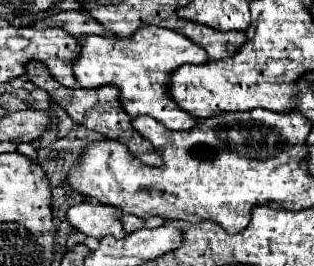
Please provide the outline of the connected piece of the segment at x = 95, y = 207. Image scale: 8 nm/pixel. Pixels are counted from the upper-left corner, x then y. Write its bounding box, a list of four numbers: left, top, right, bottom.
[68,201,128,239]

